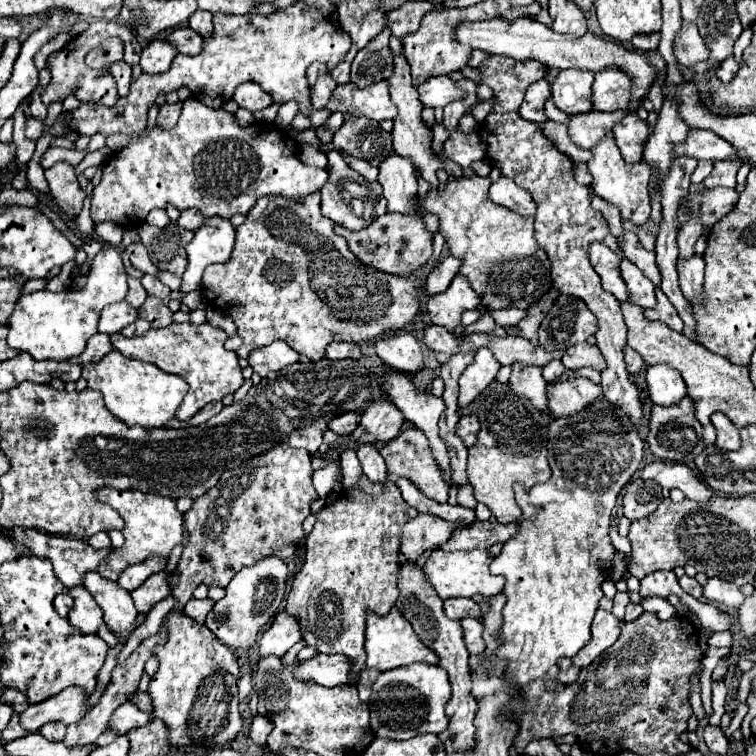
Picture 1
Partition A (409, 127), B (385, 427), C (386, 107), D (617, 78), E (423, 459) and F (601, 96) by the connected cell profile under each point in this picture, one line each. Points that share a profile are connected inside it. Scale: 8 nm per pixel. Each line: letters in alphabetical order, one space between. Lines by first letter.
A
B
C
D F
E

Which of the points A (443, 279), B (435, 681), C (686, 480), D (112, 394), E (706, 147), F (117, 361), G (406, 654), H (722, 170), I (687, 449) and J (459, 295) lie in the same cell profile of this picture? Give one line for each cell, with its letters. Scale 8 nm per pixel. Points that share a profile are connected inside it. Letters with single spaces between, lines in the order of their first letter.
A
B
C
D F
E
G
H
I
J

